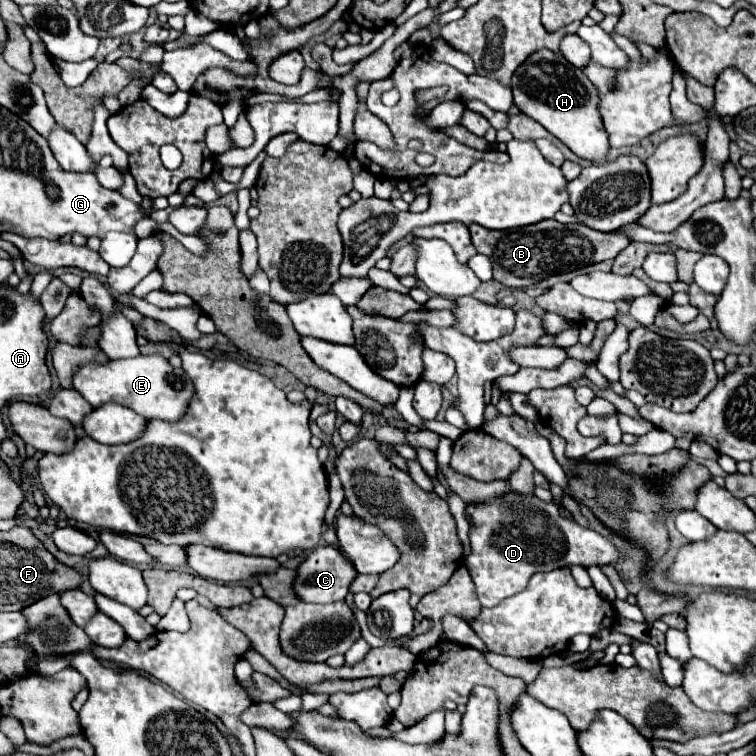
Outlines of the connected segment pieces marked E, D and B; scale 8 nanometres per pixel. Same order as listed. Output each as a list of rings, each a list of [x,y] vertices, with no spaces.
[[[159,354],[107,362],[105,366],[85,364],[75,374],[75,390],[81,392],[81,396],[95,408],[107,402],[117,402],[135,410],[147,420],[157,418],[165,422],[179,422],[187,414],[189,402],[195,396],[195,386],[191,378],[181,368],[173,368]]]
[[[509,492],[507,498],[499,498],[497,502],[487,502],[485,506],[467,506],[467,510],[475,526],[469,532],[471,554],[465,558],[465,566],[475,582],[481,606],[497,606],[501,600],[521,592],[527,586],[527,580],[537,572],[549,572],[571,564],[579,564],[583,568],[611,564],[613,560],[621,558],[621,552],[617,550],[617,546],[611,544],[605,536],[601,536],[595,530],[581,528],[577,522],[561,518],[553,502],[547,504],[537,496],[521,496],[521,494]]]
[[[555,218],[513,230],[489,230],[479,224],[471,224],[469,230],[477,252],[489,256],[493,264],[493,278],[511,288],[527,288],[553,274],[613,260],[631,242],[621,232],[599,232],[583,224],[561,224]]]

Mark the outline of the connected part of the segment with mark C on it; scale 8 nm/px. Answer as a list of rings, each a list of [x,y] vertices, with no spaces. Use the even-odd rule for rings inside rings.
[[[319,546],[311,550],[305,560],[297,568],[297,580],[295,580],[295,592],[303,602],[313,602],[313,604],[329,604],[343,600],[353,578],[355,578],[353,566],[339,554],[337,548],[333,546]]]

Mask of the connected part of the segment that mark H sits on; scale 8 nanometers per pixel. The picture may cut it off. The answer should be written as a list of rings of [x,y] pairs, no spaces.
[[[537,50],[515,70],[511,88],[515,106],[559,138],[573,154],[591,162],[603,162],[607,158],[611,146],[599,114],[599,90],[585,78],[581,68],[575,68],[561,54]]]

